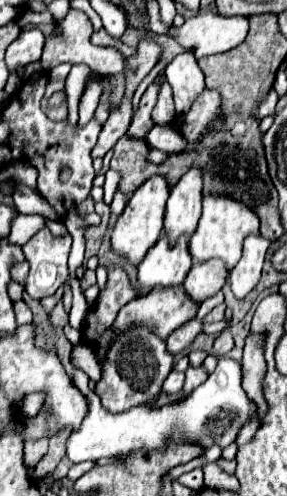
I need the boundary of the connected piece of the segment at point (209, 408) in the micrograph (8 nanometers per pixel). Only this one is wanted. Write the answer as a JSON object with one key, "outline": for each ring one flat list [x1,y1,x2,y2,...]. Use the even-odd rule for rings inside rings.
{"outline":[[221,358,217,370,209,374,209,378,197,386,191,394,181,400,169,402,161,408,153,404,141,404,121,414,109,414,97,394,88,387,89,377,82,370,74,368,74,383,89,399,89,408,81,428,71,434,67,442,67,458,71,462,83,460,101,460,107,456,129,456,141,448,145,450,161,450,171,442,199,442,203,450,213,444,221,448,233,444,237,440,239,430,251,420,251,414,257,412,257,404,247,396,243,388,243,366,235,358],[221,412,231,412,233,420,227,428,221,428,221,422,215,422]]}

